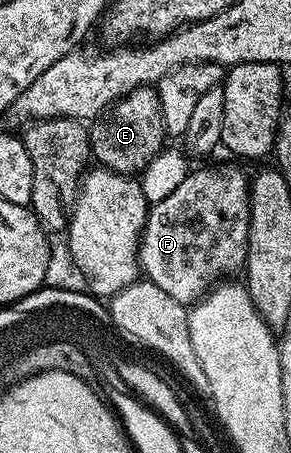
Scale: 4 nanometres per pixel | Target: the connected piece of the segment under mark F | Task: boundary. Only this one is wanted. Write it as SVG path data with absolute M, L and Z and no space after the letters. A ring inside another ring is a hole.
M201 168L198 172L190 171L183 178L183 182L175 188L162 201L154 203L149 209L149 216L145 220L145 229L141 231L141 247L139 249L139 264L143 269L144 275L155 286L159 286L159 290L167 290L167 294L171 294L171 298L175 298L175 302L192 306L202 299L218 282L224 281L226 278L233 276L242 271L245 267L245 259L247 258L247 242L249 241L249 181L248 175L244 176L237 168Z

